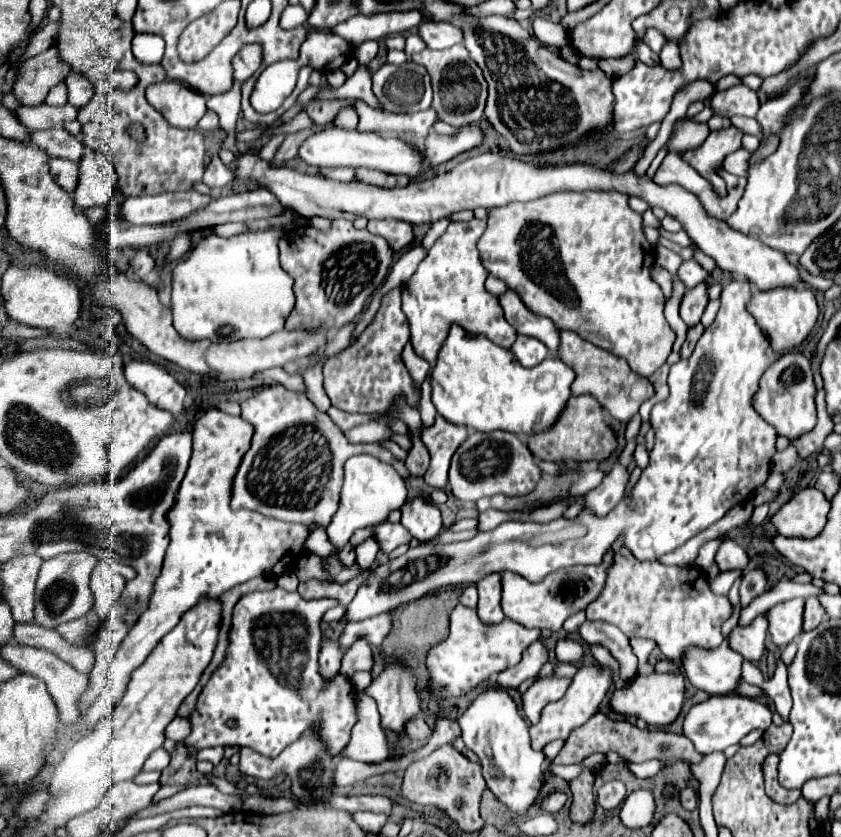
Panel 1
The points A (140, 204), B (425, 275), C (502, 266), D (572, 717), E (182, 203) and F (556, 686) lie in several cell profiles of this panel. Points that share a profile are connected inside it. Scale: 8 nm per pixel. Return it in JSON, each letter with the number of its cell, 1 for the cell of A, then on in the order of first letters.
{"A":1,"B":2,"C":3,"D":4,"E":1,"F":5}

